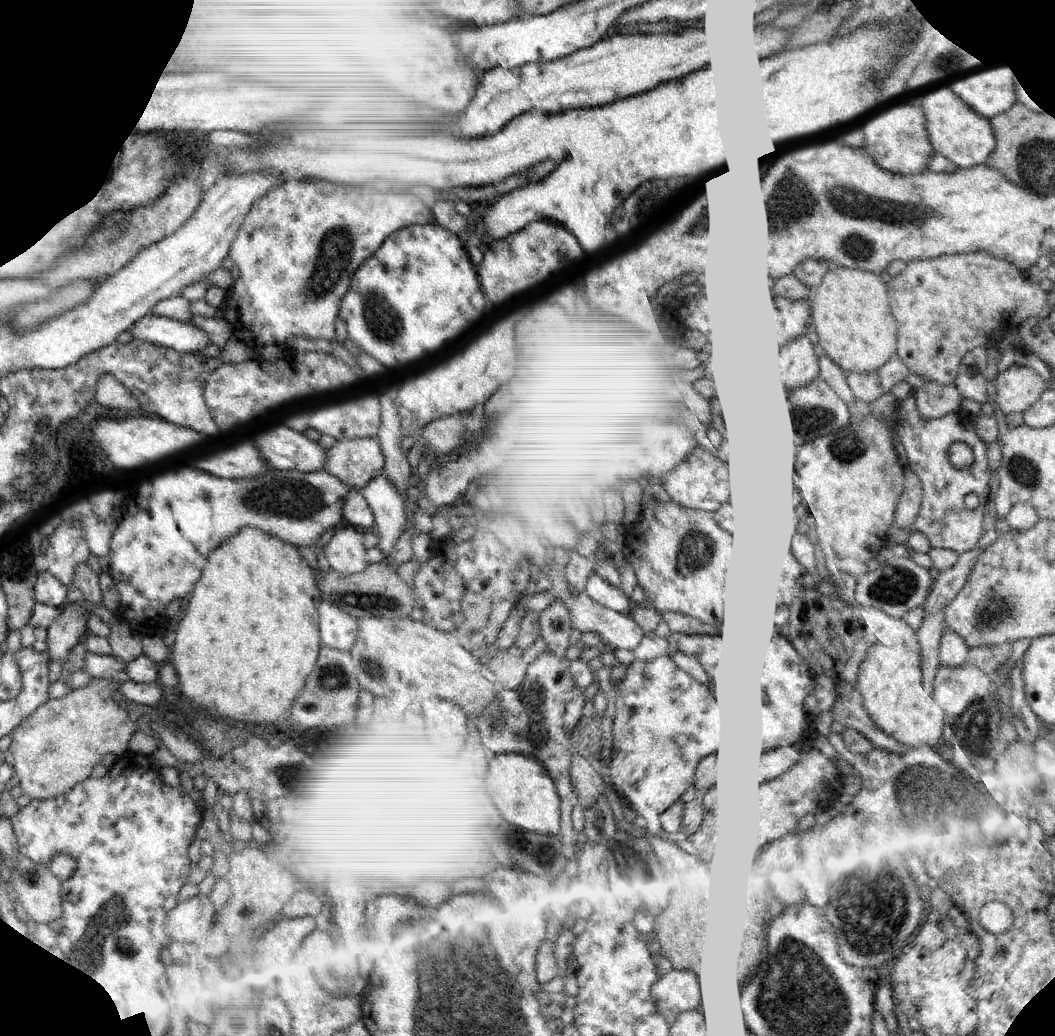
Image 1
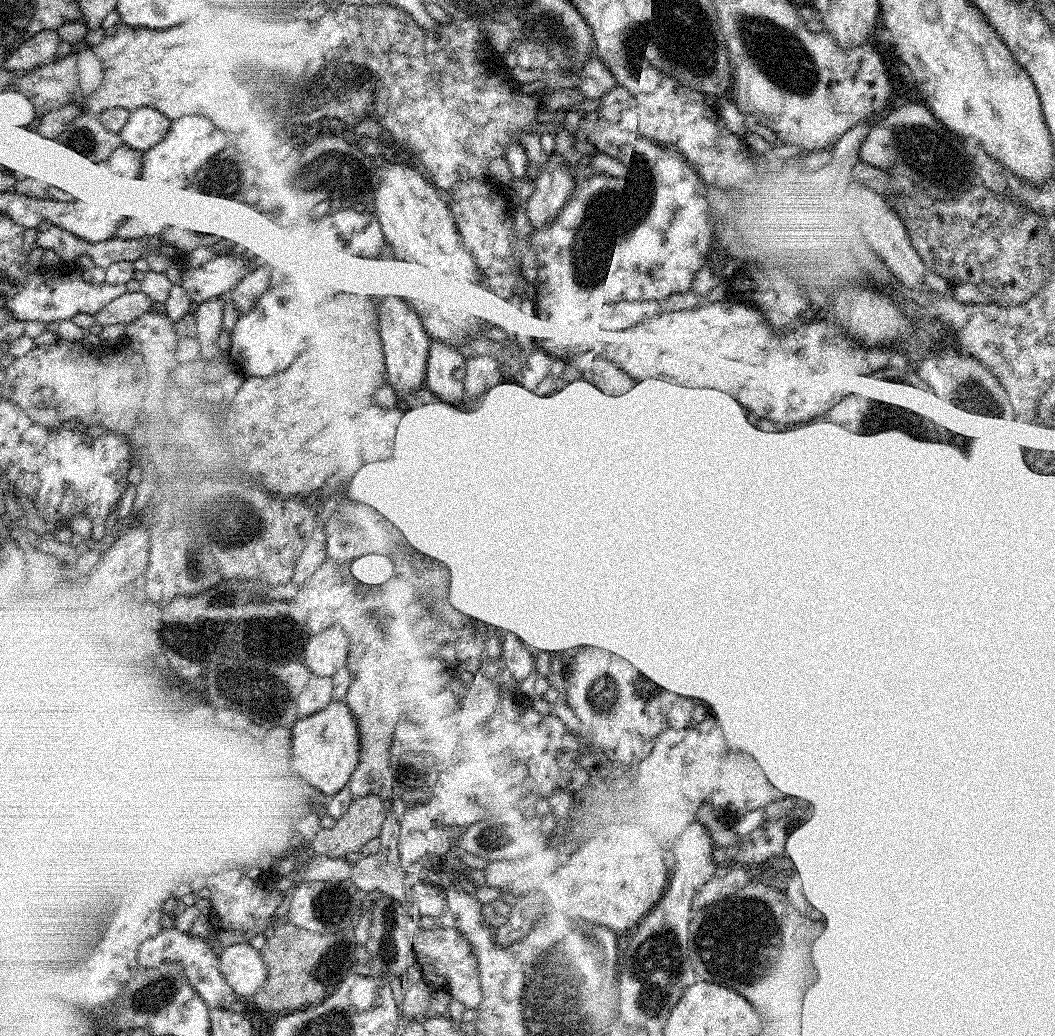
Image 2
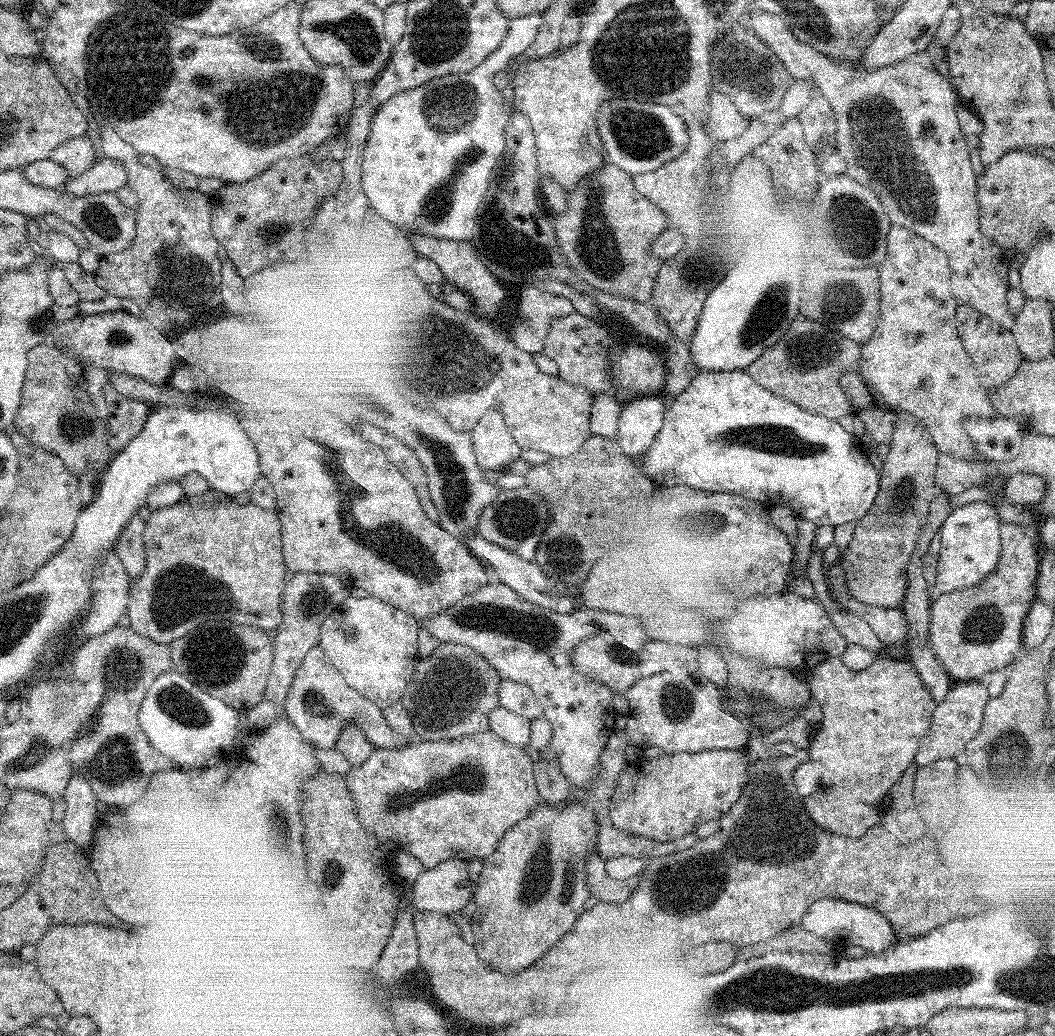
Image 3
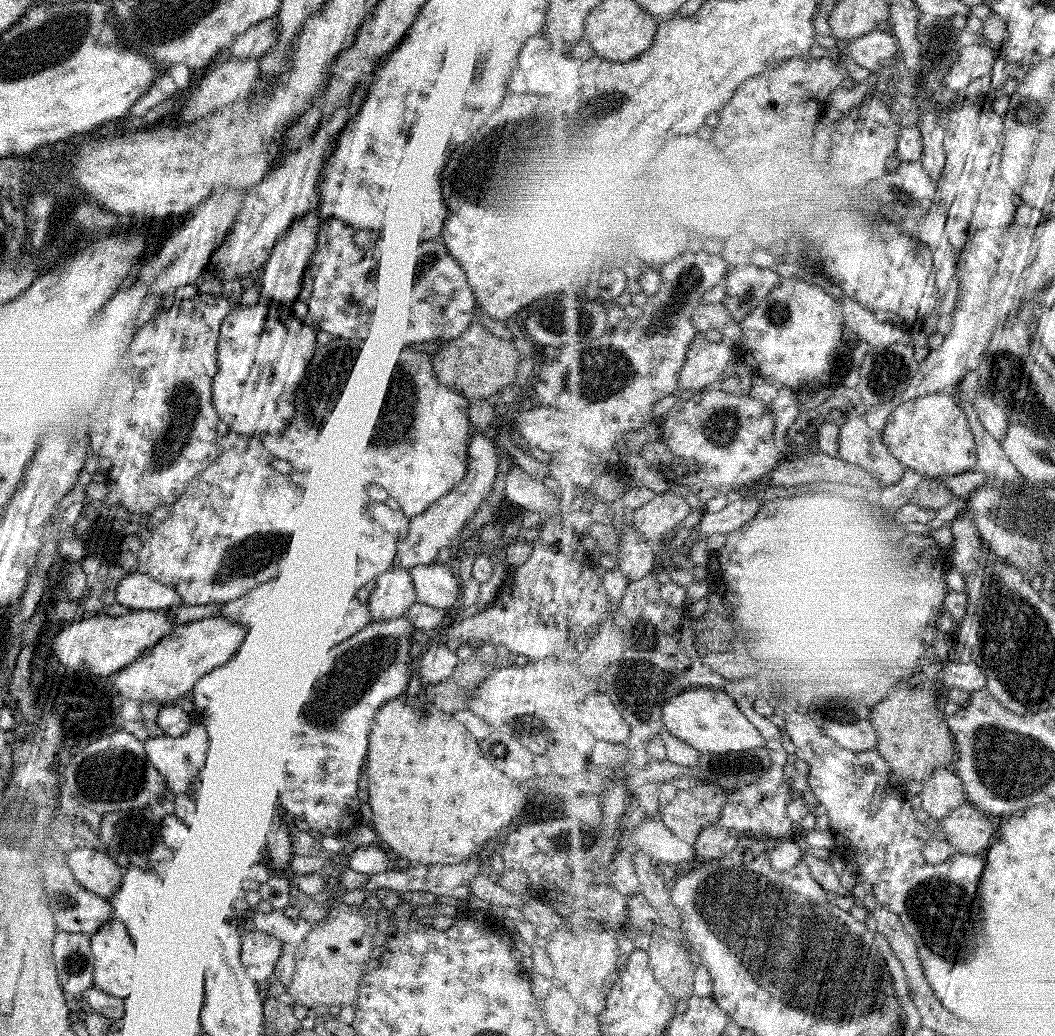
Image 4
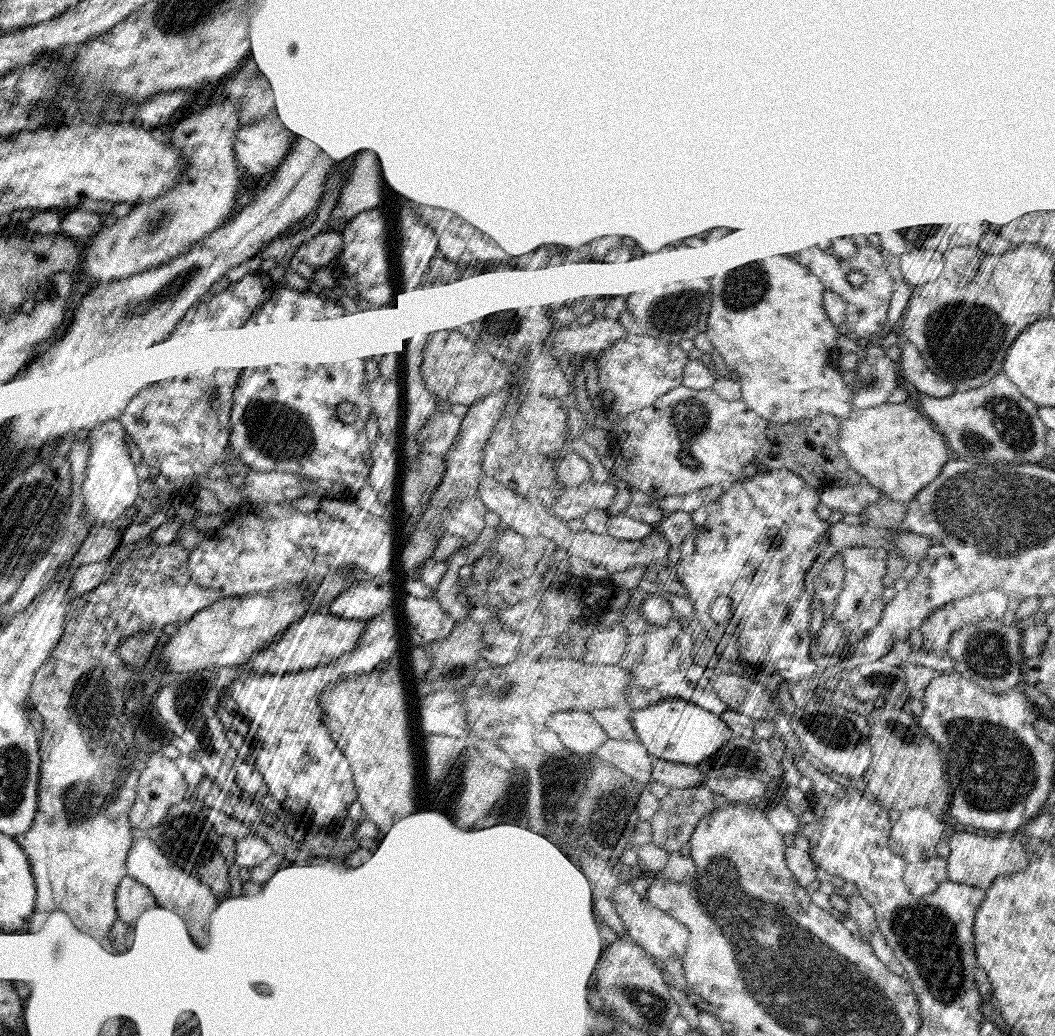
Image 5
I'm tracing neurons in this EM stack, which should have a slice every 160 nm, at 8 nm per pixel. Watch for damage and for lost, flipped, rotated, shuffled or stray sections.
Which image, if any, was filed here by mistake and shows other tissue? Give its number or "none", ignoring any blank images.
3

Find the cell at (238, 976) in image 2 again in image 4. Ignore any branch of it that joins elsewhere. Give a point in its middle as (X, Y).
(944, 793)

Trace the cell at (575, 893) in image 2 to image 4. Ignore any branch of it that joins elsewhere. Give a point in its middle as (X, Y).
(934, 435)

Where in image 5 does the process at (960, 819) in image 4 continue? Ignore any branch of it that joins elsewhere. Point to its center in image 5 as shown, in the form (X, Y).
(980, 861)

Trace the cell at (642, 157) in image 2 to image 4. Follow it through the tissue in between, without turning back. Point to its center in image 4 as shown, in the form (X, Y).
(263, 352)

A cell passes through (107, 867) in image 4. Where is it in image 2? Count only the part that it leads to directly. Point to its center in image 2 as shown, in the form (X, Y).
(144, 127)

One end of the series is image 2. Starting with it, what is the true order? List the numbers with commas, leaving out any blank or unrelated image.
2, 5, 1, 4

